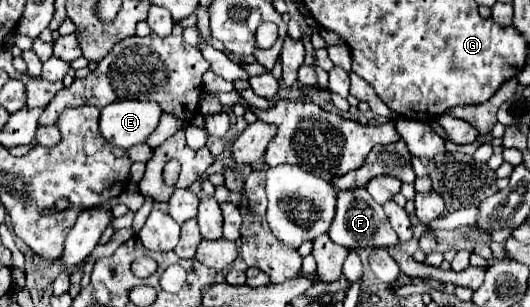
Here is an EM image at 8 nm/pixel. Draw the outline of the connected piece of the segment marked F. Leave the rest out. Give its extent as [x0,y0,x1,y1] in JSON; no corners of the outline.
[328,188,398,246]

